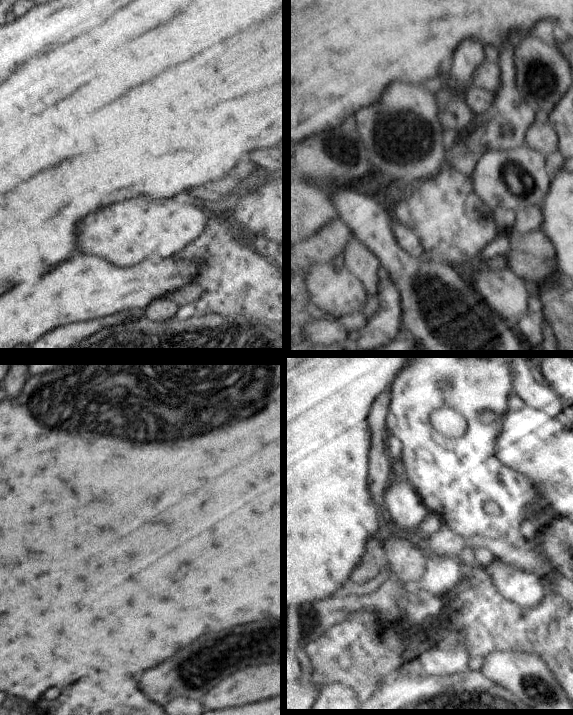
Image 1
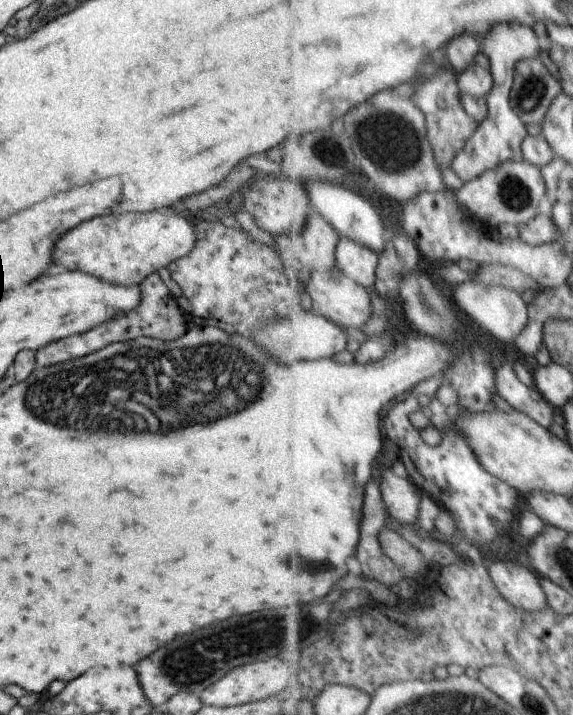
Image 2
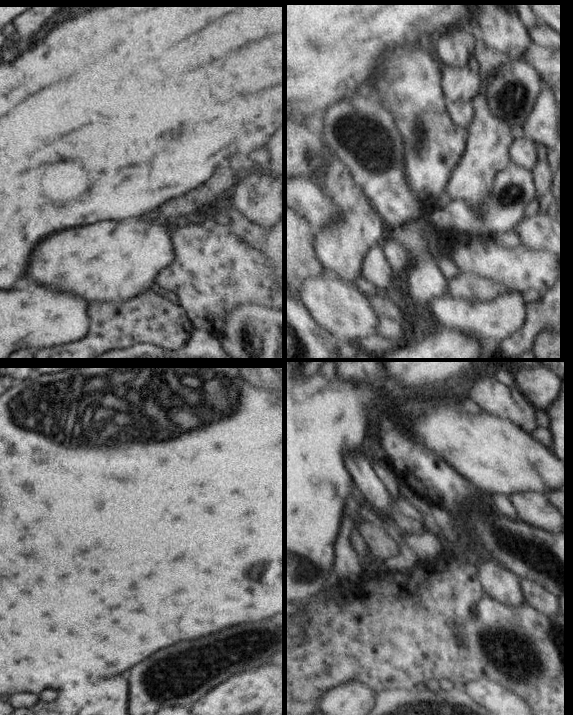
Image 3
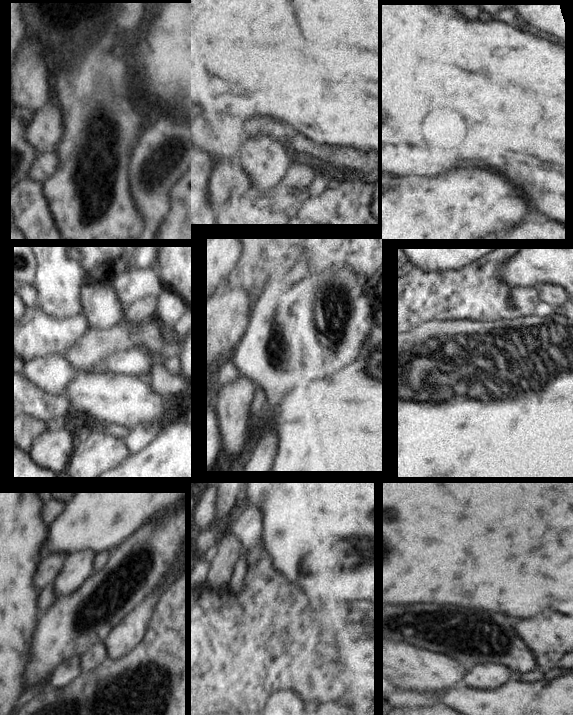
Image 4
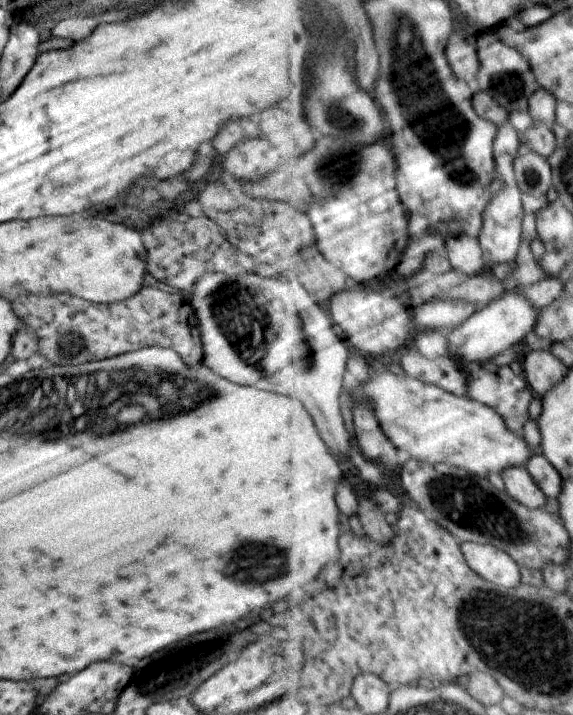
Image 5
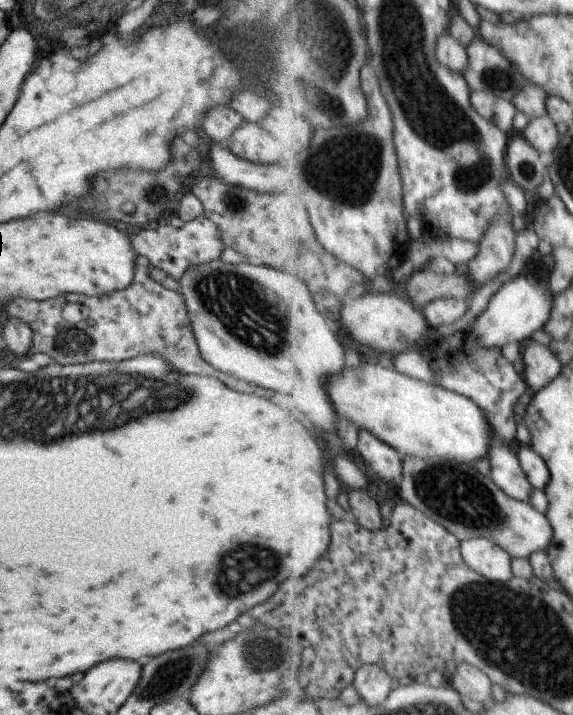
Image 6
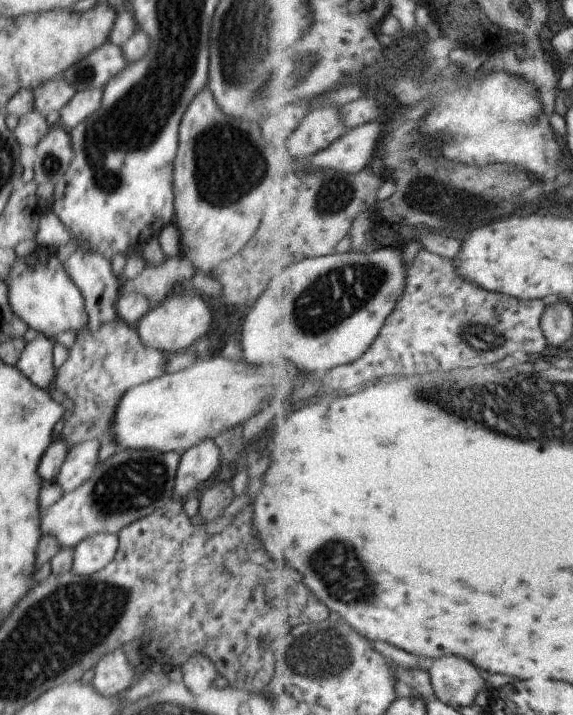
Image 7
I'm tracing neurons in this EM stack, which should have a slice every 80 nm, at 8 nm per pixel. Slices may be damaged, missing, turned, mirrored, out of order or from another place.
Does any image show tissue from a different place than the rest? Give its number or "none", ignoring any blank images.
none

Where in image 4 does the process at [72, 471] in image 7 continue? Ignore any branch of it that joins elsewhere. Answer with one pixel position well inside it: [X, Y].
[76, 567]

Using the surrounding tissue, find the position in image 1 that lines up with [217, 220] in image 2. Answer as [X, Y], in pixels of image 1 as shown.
[212, 210]

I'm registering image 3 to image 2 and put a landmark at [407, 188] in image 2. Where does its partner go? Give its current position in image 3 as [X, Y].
[394, 192]

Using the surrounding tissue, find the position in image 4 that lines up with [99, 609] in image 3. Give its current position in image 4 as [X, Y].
[524, 550]

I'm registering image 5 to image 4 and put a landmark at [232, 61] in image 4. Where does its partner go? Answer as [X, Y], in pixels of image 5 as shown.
[262, 72]

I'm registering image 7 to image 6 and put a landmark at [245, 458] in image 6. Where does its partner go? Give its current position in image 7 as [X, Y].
[327, 458]

